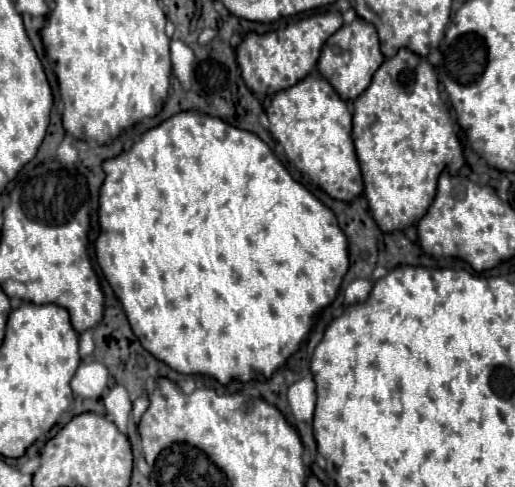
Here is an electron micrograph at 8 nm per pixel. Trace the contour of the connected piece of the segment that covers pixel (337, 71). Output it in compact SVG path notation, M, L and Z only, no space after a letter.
M357 18L353 24L345 24L343 28L339 28L325 42L325 46L321 50L321 58L317 62L317 70L323 78L327 78L327 82L337 90L337 94L345 102L353 102L353 98L357 98L357 94L365 92L365 86L369 86L369 78L373 78L373 74L377 72L377 66L381 66L381 62L385 62L385 58L379 48L377 30L371 24L367 24L365 20Z

